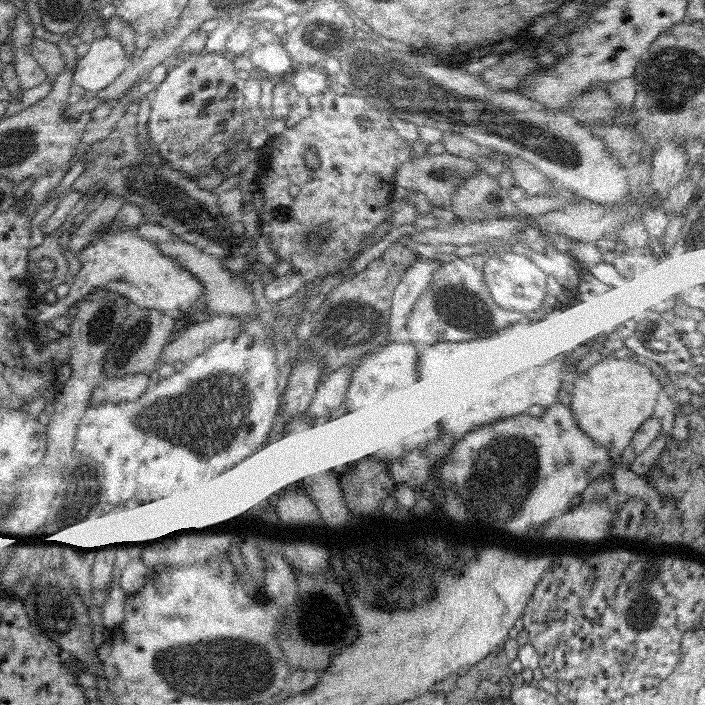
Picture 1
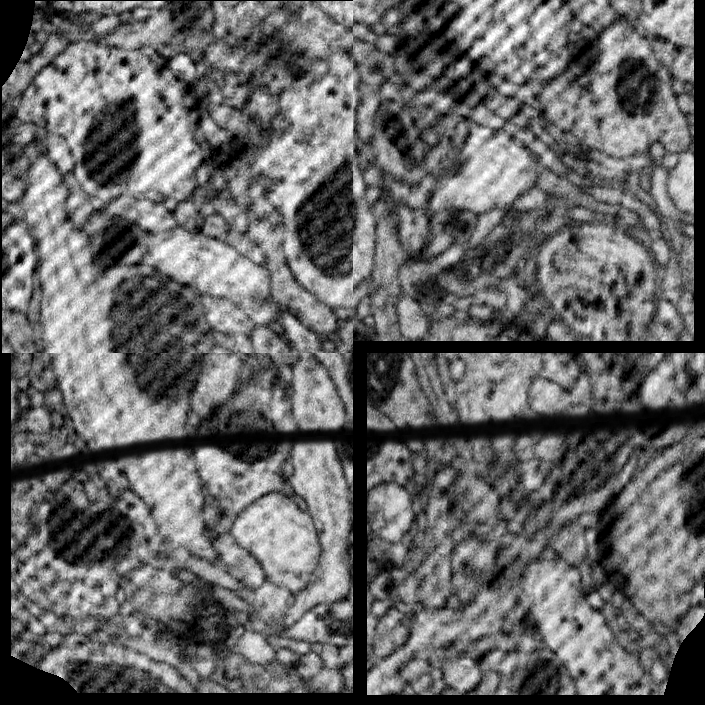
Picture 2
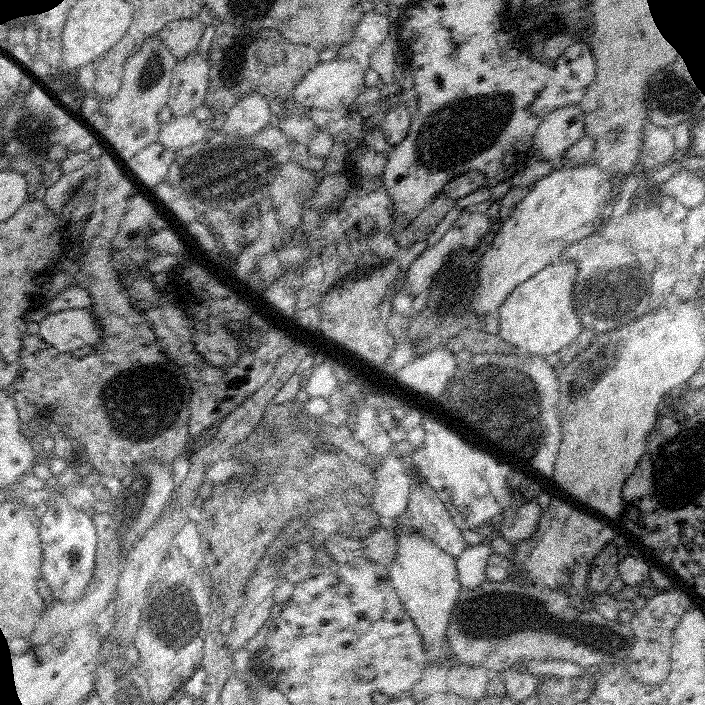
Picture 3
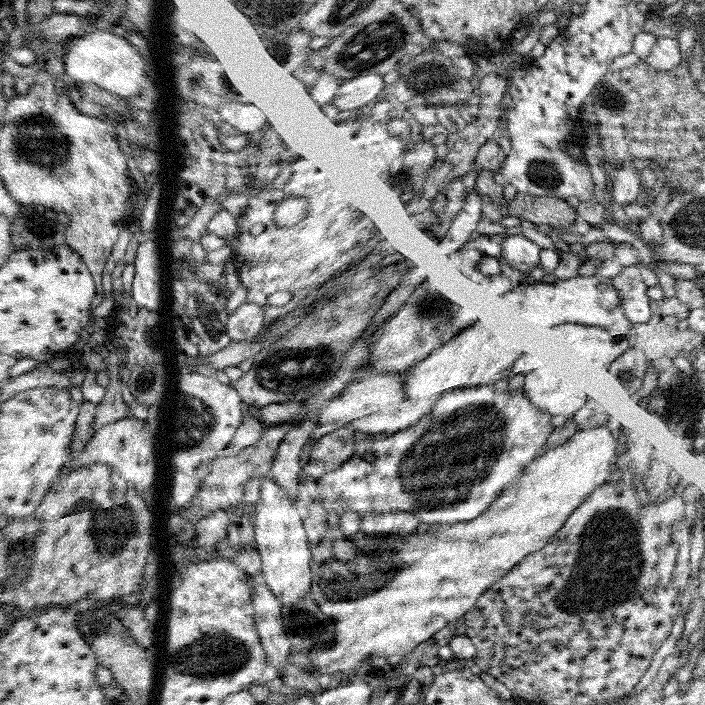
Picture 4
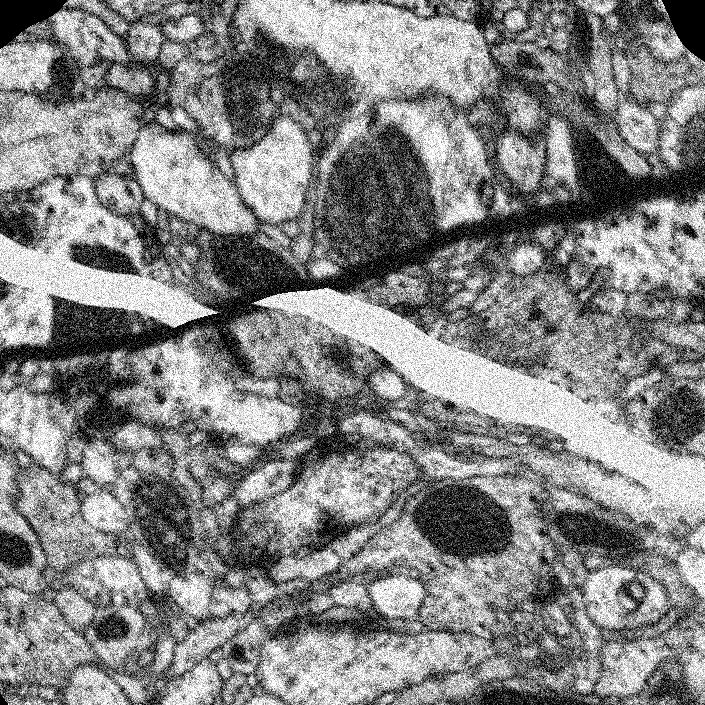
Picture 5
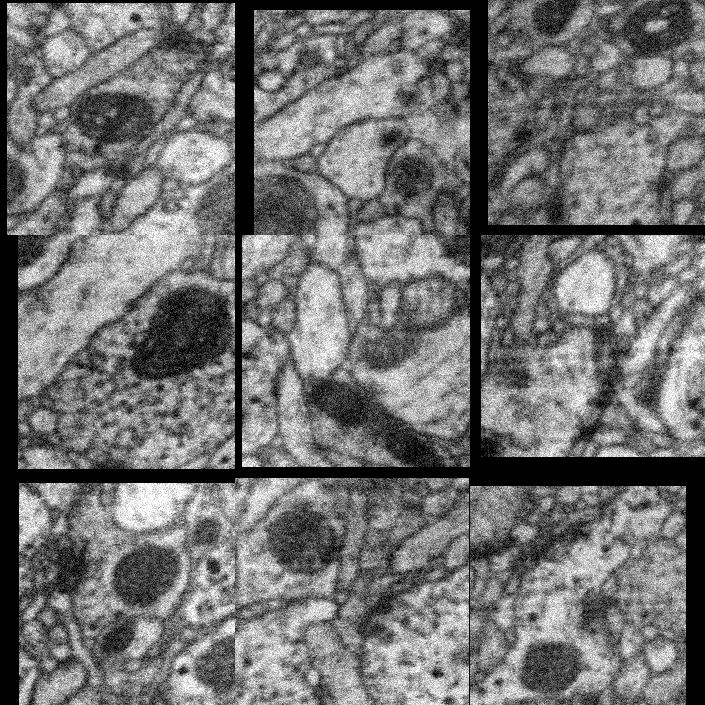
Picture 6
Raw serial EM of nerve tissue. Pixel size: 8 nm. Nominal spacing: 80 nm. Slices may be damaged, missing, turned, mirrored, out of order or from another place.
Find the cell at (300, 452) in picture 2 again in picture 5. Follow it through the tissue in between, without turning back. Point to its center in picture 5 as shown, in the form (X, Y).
(173, 170)

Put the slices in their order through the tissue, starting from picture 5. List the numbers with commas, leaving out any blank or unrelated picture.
5, 3, 6, 4, 2, 1

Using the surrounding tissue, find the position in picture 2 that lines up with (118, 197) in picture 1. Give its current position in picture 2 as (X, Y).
(549, 182)

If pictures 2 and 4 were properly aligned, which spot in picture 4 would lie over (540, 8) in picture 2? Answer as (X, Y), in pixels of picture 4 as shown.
(26, 276)

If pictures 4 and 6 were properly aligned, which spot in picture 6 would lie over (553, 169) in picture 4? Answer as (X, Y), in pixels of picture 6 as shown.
(560, 659)

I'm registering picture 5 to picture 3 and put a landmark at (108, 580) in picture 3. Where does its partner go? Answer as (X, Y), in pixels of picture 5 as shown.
(642, 548)

